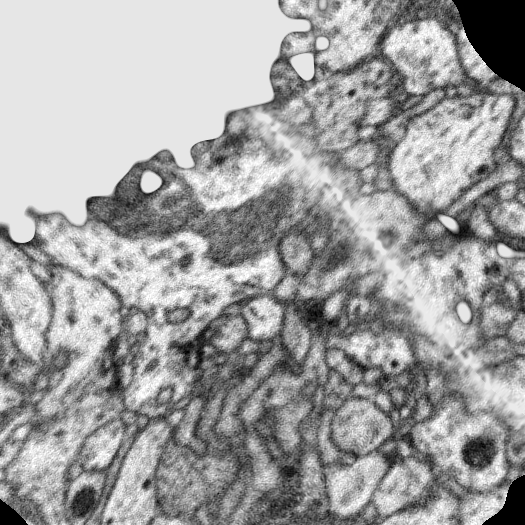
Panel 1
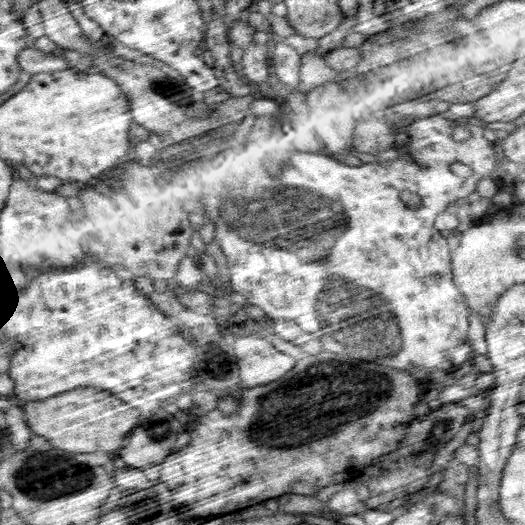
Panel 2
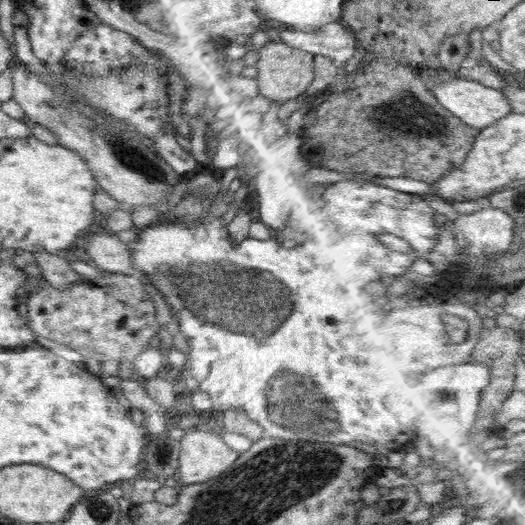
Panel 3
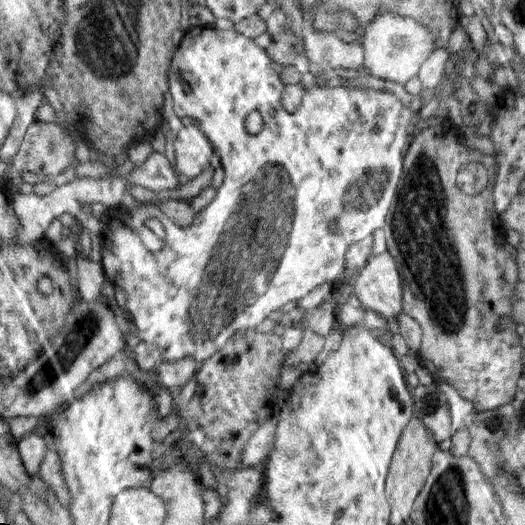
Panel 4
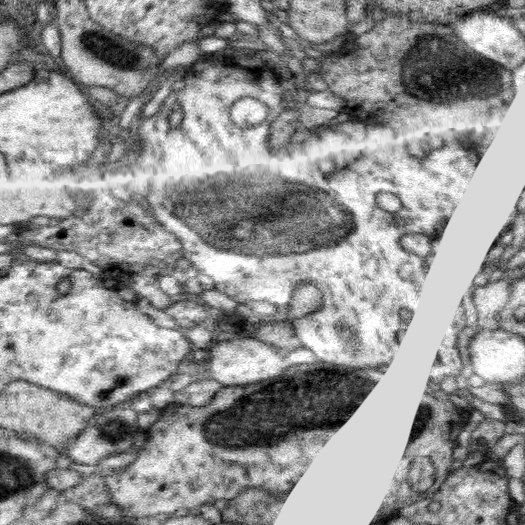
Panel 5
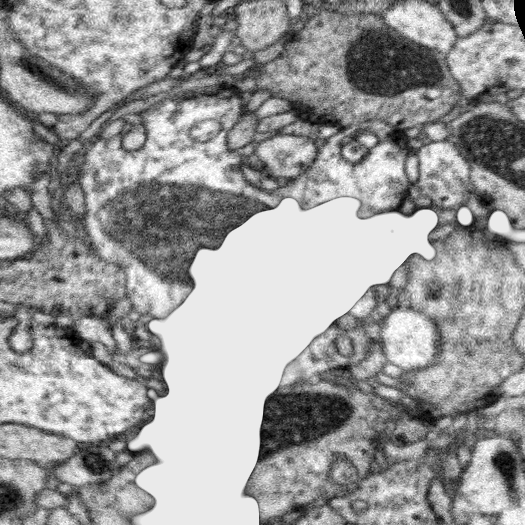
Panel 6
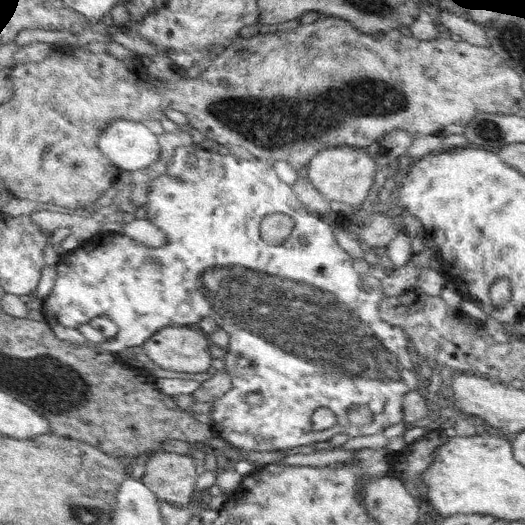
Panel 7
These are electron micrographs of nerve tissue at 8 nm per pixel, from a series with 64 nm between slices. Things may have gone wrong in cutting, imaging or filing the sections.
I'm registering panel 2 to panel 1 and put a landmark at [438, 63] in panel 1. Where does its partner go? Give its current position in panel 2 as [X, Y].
[27, 209]

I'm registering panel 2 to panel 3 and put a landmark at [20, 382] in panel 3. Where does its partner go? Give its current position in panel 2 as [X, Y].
[75, 305]

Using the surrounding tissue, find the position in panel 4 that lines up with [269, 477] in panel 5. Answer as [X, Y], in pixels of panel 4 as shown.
[492, 275]

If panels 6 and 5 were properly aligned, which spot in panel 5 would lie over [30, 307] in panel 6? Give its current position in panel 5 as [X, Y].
[82, 259]

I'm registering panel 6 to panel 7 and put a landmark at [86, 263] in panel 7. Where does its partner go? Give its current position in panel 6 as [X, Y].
[388, 200]

